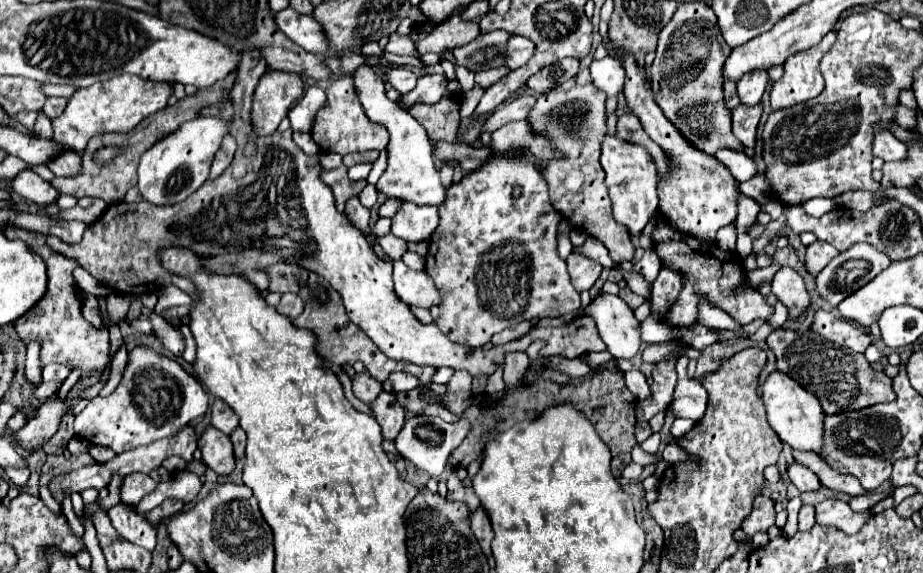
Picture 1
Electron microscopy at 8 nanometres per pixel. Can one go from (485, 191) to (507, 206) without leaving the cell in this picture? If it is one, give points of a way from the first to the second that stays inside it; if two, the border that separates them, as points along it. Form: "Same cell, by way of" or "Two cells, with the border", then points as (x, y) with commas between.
Same cell, by way of (496, 197)

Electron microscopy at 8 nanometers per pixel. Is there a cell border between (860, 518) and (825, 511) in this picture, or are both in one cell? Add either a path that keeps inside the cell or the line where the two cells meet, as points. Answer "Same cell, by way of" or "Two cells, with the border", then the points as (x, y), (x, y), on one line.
Same cell, by way of (843, 522)

